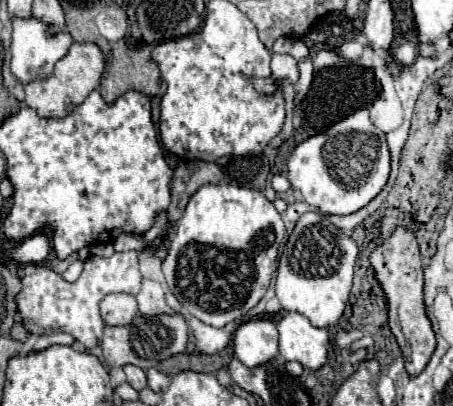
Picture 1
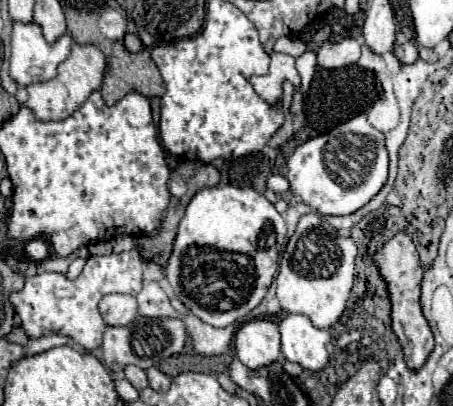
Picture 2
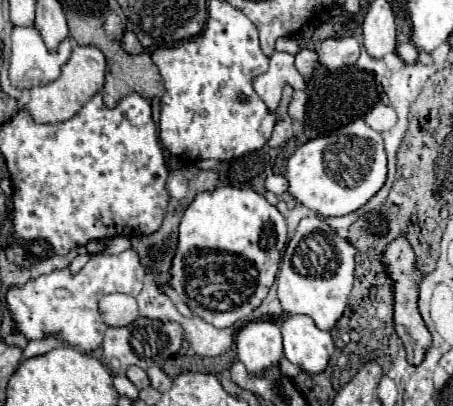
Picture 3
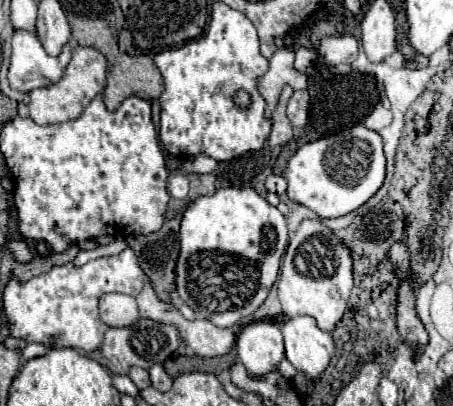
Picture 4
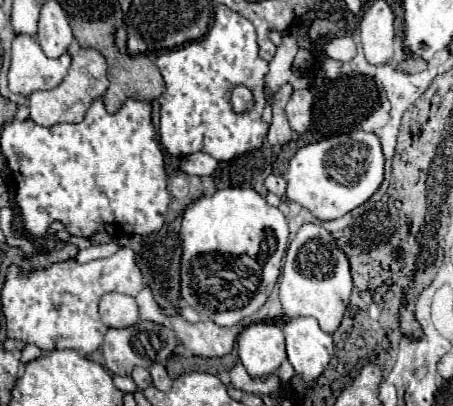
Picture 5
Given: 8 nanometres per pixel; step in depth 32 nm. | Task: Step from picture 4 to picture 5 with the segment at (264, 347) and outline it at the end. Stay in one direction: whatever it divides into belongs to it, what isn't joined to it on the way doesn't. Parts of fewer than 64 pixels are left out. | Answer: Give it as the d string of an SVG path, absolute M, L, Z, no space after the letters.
M274 322L250 324L238 338L238 354L250 376L276 374L286 360L282 328Z

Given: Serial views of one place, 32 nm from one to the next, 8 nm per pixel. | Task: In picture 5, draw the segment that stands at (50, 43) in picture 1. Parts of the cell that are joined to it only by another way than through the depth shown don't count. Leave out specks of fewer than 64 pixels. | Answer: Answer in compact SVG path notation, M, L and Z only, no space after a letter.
M16 36L12 42L12 64L8 72L8 88L14 94L30 96L38 90L56 88L70 68L70 54L48 60L40 52L40 44L30 36Z

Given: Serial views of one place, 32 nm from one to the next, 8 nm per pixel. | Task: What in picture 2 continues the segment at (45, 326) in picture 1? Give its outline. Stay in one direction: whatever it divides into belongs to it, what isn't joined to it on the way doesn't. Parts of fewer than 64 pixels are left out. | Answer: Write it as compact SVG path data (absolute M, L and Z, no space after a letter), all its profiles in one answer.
M128 250L122 254L90 256L76 280L70 280L66 274L58 272L30 276L22 290L10 294L10 304L28 338L40 338L50 332L56 332L68 336L74 344L90 352L102 344L102 336L106 330L106 324L98 312L100 298L112 292L136 296L140 290L142 290L140 254L136 250Z

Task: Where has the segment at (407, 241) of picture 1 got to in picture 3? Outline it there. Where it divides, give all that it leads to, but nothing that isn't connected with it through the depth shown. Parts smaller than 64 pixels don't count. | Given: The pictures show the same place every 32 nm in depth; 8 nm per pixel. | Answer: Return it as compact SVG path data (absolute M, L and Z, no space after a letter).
M406 236L396 238L386 248L384 264L386 264L388 274L394 280L394 298L396 298L396 302L394 302L394 322L396 322L396 332L398 332L398 336L404 342L404 348L408 352L408 360L412 364L418 364L418 362L422 362L424 352L428 350L432 338L430 338L430 332L428 332L428 328L426 328L426 324L424 324L424 320L420 318L420 312L418 312L418 304L416 302L418 302L418 284L420 284L422 274L420 274L420 270L414 264L414 252L412 252L412 246L408 244Z

